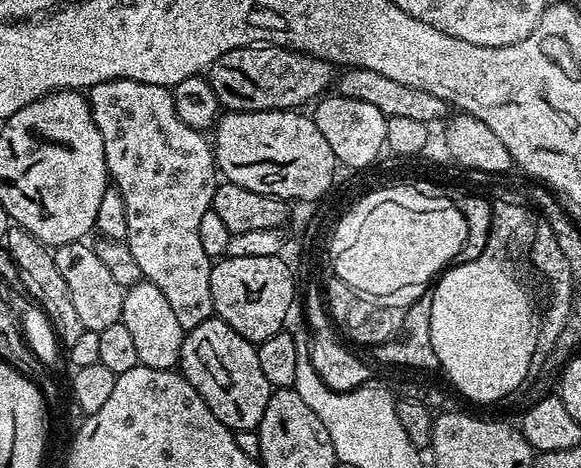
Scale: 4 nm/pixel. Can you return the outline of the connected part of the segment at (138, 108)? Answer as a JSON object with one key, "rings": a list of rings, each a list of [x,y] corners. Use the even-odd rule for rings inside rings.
{"rings":[[[111,80],[87,89],[86,95],[88,105],[92,107],[92,117],[98,126],[98,134],[102,134],[104,157],[111,183],[122,194],[122,202],[126,206],[126,234],[128,235],[126,243],[130,246],[130,254],[134,254],[134,258],[138,262],[141,277],[154,286],[158,286],[158,290],[162,290],[166,302],[170,302],[170,306],[174,309],[174,314],[178,318],[178,326],[182,326],[185,330],[194,326],[202,326],[202,322],[213,319],[214,316],[214,298],[210,294],[210,270],[214,260],[213,257],[206,254],[206,250],[202,250],[202,241],[198,238],[198,221],[202,219],[204,212],[211,209],[218,183],[216,157],[209,137],[205,133],[186,126],[186,122],[182,122],[182,118],[178,118],[178,114],[174,110],[172,93],[162,86],[150,86],[150,82],[134,82],[133,80]]]}

